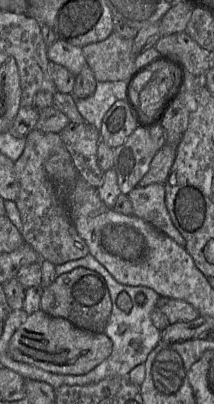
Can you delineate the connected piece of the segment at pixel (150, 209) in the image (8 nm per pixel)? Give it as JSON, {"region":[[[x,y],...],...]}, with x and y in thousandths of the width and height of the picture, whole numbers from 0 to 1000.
{"region":[[[766,455],[640,460],[598,478],[598,488],[617,502],[621,532],[668,542],[864,614],[864,592],[818,564],[776,515]]]}

